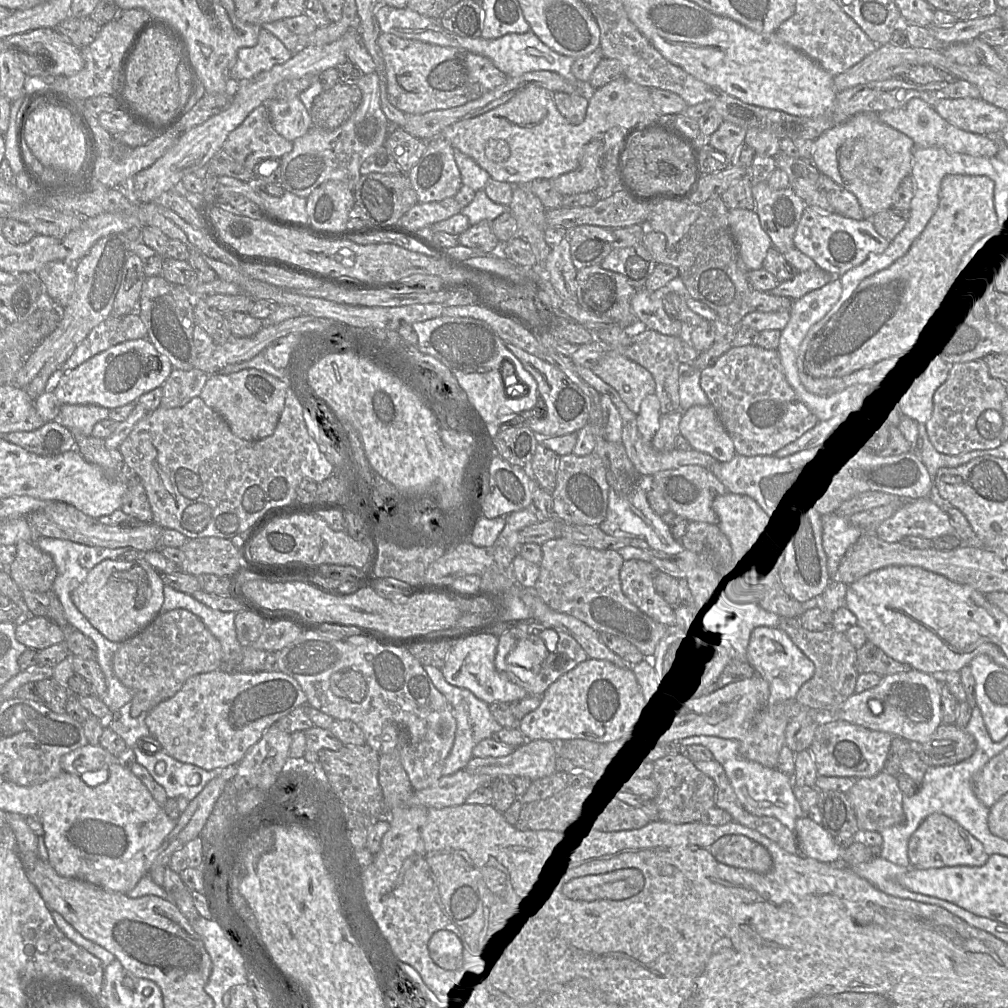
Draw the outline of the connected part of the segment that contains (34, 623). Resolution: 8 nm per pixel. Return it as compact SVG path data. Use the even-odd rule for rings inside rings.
M26 616L16 624L15 638L27 648L41 651L63 643L66 633L66 630L46 617Z

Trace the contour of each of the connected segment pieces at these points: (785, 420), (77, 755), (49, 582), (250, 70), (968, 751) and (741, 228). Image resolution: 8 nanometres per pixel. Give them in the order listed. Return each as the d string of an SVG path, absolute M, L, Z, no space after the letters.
M748 345L742 347L731 347L724 353L712 366L700 371L700 386L707 395L712 407L715 409L724 428L731 437L736 454L742 456L774 455L778 450L794 442L804 433L810 430L818 423L817 417L808 409L808 407L799 399L795 390L791 387L784 373L780 355L777 350L768 350L758 345Z
M91 744L82 746L61 759L63 771L82 775L85 772L107 768L116 758L103 747Z
M33 542L16 544L16 557L7 568L10 577L21 591L46 593L52 590L57 568L52 557Z
M261 28L257 44L238 51L229 76L232 81L239 82L287 62L292 55L293 53L277 37Z
M956 724L939 725L927 742L916 746L919 758L928 766L950 766L970 758L976 751L975 738Z
M747 209L729 210L728 223L744 264L750 271L761 269L767 251L773 245L770 237L761 227L757 213Z

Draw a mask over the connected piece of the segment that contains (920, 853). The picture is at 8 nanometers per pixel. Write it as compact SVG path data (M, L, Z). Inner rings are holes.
M930 814L911 835L908 842L910 867L918 869L952 866L983 866L989 855L980 841L951 818L940 814Z

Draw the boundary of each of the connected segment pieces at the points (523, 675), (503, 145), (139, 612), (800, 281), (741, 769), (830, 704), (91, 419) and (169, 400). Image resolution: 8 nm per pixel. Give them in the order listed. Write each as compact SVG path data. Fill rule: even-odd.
M518 621L508 631L499 637L495 655L495 667L501 673L506 673L509 679L523 687L527 695L540 695L566 672L572 670L579 663L589 657L580 644L569 634L560 629L546 628L538 621ZM555 640L556 648L553 652L548 650L548 642Z
M622 76L593 90L585 119L573 125L559 112L554 92L539 85L528 85L510 100L477 117L447 126L441 136L453 148L471 157L491 178L512 185L527 184L532 180L554 179L575 170L584 147L593 139L602 137L613 127L631 131L657 126L661 113L654 104L650 88Z
M143 558L133 561L105 559L92 568L81 585L71 593L77 609L108 640L121 643L143 631L158 615L164 602L162 576Z
M815 269L798 272L791 280L780 282L779 285L769 293L776 296L789 297L792 300L798 300L805 294L819 289L834 279L840 280L841 275L832 275L823 269Z
M692 736L692 737L683 737L683 738L679 738L675 741L670 741L670 742L675 742L678 743L679 745L683 746L683 747L687 747L690 746L692 744L696 744L696 745L702 745L706 748L708 748L710 750L710 752L713 755L713 760L717 761L718 763L720 763L723 767L723 769L725 770L725 773L728 777L728 779L730 780L730 783L739 799L739 801L741 802L741 804L743 805L744 809L749 812L752 815L755 816L769 816L769 817L774 817L776 819L778 819L783 825L785 825L788 829L790 829L791 831L795 832L795 825L796 825L796 820L799 819L800 817L803 817L804 815L806 815L803 810L801 809L801 806L799 804L799 802L797 801L794 792L793 792L793 779L791 778L791 776L784 774L783 772L779 771L778 769L772 769L772 768L767 768L757 762L754 761L750 761L747 760L745 758L743 758L740 754L739 754L739 741L738 740L734 740L734 739L723 739L720 737L716 737L716 736Z
M780 616L778 627L785 631L795 645L813 662L814 675L799 689L795 700L818 713L831 713L855 693L859 673L855 667L856 648L845 633L829 627L810 631L803 627L799 617Z
M62 404L57 420L74 434L92 435L94 425L108 418L110 410L95 405Z
M199 369L171 371L162 385L163 395L160 406L171 409L182 407L191 399L200 395L208 375Z

